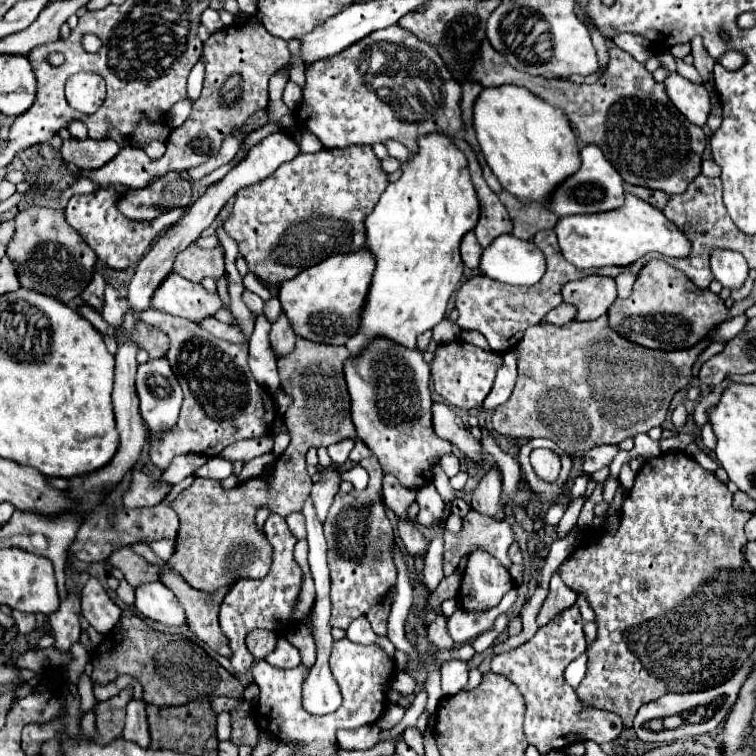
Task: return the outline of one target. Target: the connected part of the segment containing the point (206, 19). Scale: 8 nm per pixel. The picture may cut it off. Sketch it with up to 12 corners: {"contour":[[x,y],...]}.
{"contour":[[216,9],[202,13],[202,25],[210,33],[224,29],[220,13]]}

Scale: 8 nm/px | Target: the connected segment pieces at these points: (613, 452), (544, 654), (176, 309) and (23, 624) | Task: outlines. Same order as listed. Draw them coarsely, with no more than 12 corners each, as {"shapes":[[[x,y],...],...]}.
{"shapes":[[[598,445],[584,455],[582,469],[596,473],[618,455],[618,445]],[[578,605],[492,657],[526,699],[540,753],[614,741],[618,715],[584,707],[564,681],[588,647]],[[170,273],[152,307],[198,323],[222,307],[218,295]],[[12,611],[20,633],[36,629],[36,615]]]}

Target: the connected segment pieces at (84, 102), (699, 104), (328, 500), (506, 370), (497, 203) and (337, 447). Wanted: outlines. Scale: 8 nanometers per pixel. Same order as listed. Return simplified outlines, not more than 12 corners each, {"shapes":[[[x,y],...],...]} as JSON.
{"shapes":[[[76,73],[66,81],[66,99],[94,113],[106,97],[102,77]],[[670,73],[666,93],[694,125],[710,113],[710,91]],[[334,471],[324,473],[320,483],[312,485],[318,521],[326,519],[340,477]],[[516,349],[504,353],[504,365],[482,405],[493,411],[508,401],[516,383]],[[462,137],[452,141],[468,159],[480,201],[474,227],[480,245],[512,231],[508,211],[484,181],[480,163]],[[352,439],[330,445],[328,453],[336,465],[348,459]]]}

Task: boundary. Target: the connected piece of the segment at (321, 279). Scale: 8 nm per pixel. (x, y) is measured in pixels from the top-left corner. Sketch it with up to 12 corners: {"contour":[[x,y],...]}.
{"contour":[[366,249],[282,281],[294,333],[344,345],[370,287]]}

